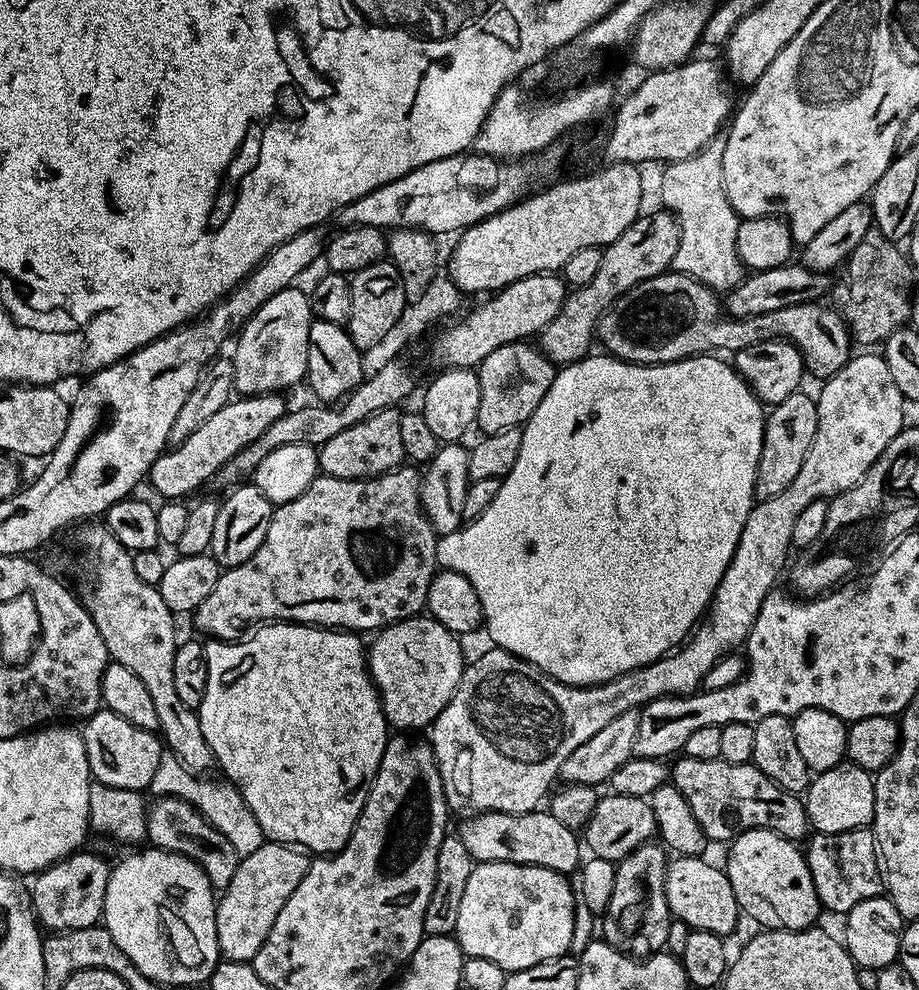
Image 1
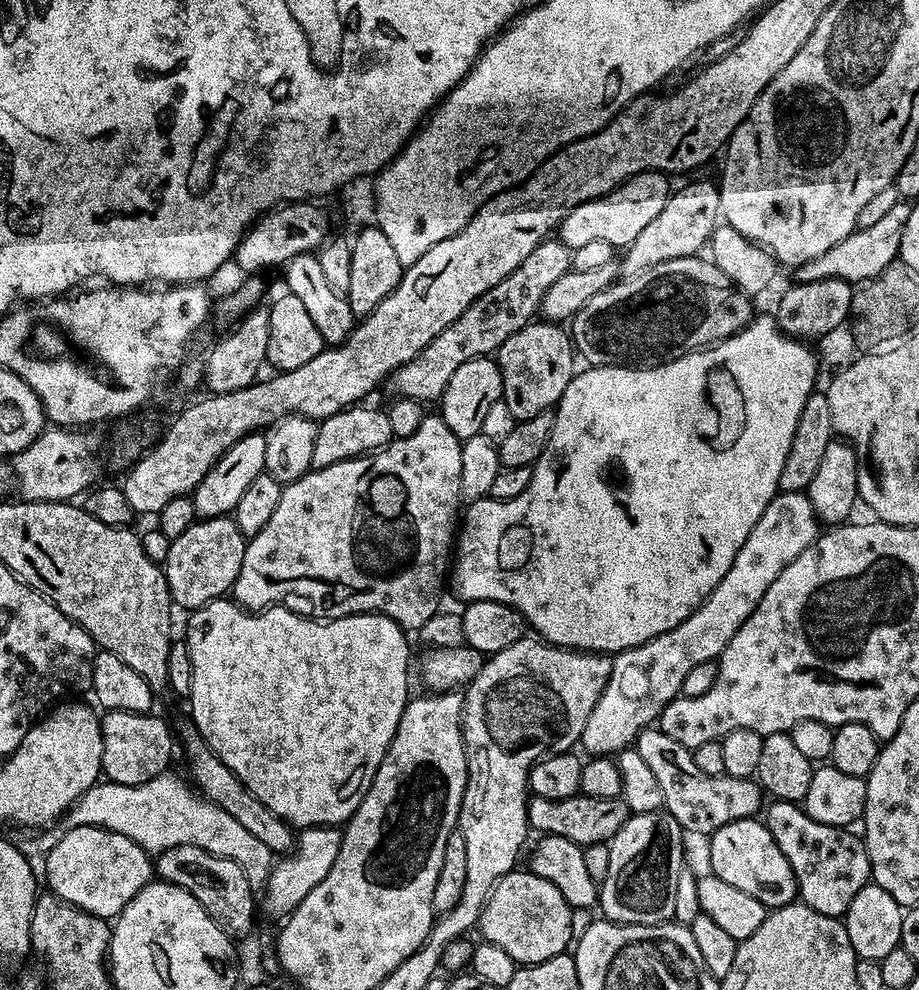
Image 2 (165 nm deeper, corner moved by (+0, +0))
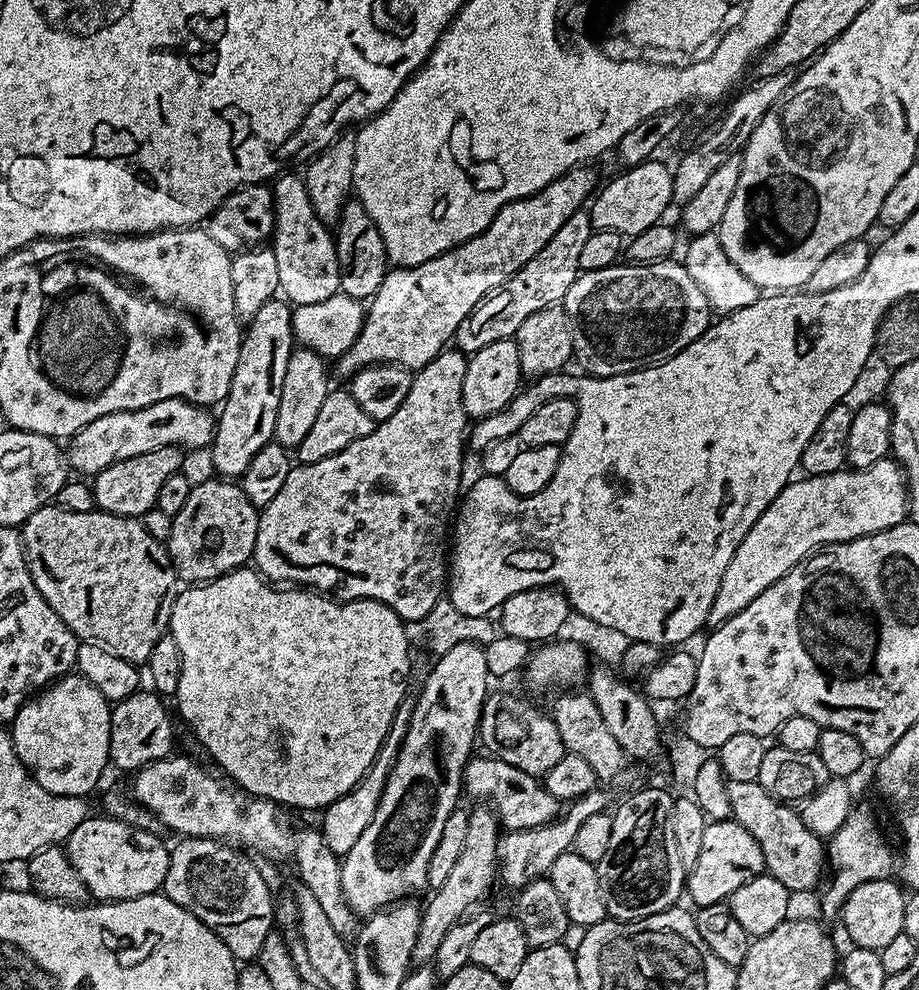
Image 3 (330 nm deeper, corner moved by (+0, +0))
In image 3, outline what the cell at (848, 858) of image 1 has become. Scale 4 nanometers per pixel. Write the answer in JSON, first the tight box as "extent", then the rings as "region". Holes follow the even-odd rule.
{"extent":[728,780,826,893],"region":[[[730,780],[728,781],[728,806],[731,819],[746,826],[746,830],[750,830],[750,834],[754,834],[758,846],[762,846],[767,875],[778,878],[778,882],[782,882],[782,886],[786,886],[789,893],[808,892],[819,882],[820,875],[822,875],[822,880],[826,872],[825,841],[818,834],[814,834],[814,830],[810,830],[810,826],[806,826],[806,822],[802,822],[799,811],[791,803],[781,802],[778,798],[774,798],[756,780],[754,782]]]}

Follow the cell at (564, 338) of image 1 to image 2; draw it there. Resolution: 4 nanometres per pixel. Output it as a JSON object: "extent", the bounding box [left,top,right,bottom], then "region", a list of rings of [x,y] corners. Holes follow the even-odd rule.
{"extent":[620,180,721,276],"region":[[[700,180],[682,187],[678,192],[673,191],[661,213],[625,249],[620,260],[621,275],[637,276],[662,262],[697,255],[707,245],[721,214],[719,187],[713,181]]]}

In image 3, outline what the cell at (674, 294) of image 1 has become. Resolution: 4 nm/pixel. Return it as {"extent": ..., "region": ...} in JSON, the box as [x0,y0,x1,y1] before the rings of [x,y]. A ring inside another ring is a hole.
{"extent":[562,258,714,378],"region":[[[669,258],[659,260],[653,264],[634,264],[631,262],[617,262],[606,270],[590,270],[589,272],[581,272],[574,278],[574,282],[570,286],[570,290],[566,290],[562,301],[562,307],[568,325],[572,331],[572,355],[575,363],[580,363],[585,368],[587,375],[592,378],[603,378],[605,376],[621,376],[627,372],[639,372],[645,368],[650,368],[654,364],[661,364],[664,360],[668,360],[672,356],[678,355],[686,346],[690,346],[690,342],[700,339],[703,332],[708,331],[708,325],[713,323],[714,313],[712,307],[706,302],[706,294],[702,294],[702,290],[698,290],[698,286],[690,274],[684,269],[683,263],[677,262],[675,259]]]}

